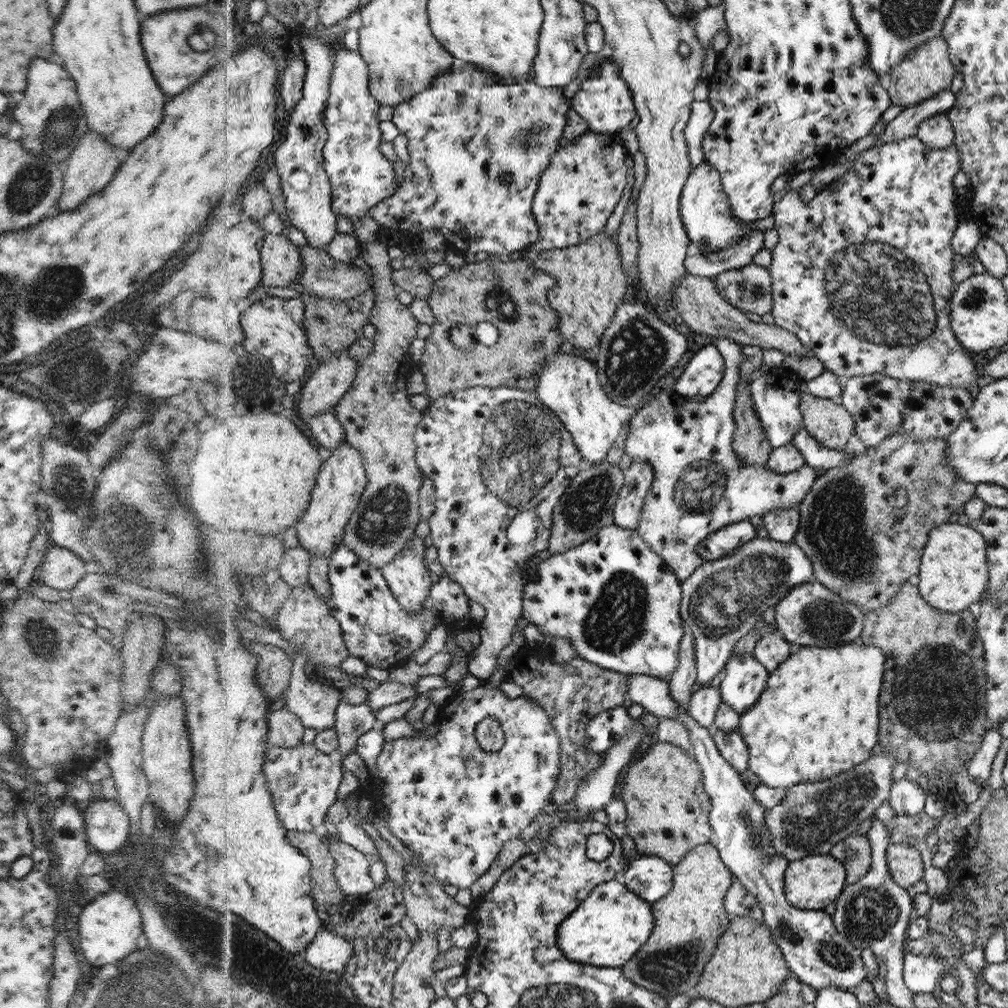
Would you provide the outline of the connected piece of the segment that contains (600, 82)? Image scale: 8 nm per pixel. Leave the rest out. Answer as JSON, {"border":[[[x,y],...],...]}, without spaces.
{"border":[[[602,60],[593,68],[580,85],[572,99],[572,110],[576,111],[594,133],[616,133],[628,127],[636,118],[636,105],[627,81],[621,76],[620,69],[613,61]]]}

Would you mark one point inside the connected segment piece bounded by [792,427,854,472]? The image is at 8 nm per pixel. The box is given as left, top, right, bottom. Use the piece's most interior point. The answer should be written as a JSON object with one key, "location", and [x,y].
{"location":[817,455]}

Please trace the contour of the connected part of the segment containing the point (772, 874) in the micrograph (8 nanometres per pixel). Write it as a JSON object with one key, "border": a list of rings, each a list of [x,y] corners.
{"border":[[[642,674],[630,675],[627,701],[629,704],[641,705],[645,712],[658,718],[676,717],[686,725],[692,742],[690,752],[701,765],[705,791],[712,798],[713,809],[709,815],[709,823],[712,825],[713,838],[721,859],[744,885],[746,892],[758,899],[763,910],[763,923],[771,929],[792,975],[817,991],[830,986],[854,990],[860,982],[870,978],[869,969],[861,958],[861,951],[836,930],[832,917],[826,911],[796,909],[789,903],[785,892],[785,872],[788,870],[789,860],[775,854],[771,844],[773,836],[770,836],[765,825],[766,809],[746,789],[738,770],[719,754],[712,740],[712,729],[700,726],[690,717],[688,711],[682,711],[678,703],[670,697],[668,681]]]}

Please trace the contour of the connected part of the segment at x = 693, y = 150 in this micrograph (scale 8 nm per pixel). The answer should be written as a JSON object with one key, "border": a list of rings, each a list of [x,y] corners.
{"border":[[[694,101],[692,114],[685,128],[686,140],[688,141],[691,160],[694,168],[705,162],[703,151],[704,138],[715,118],[715,112],[708,101]]]}

